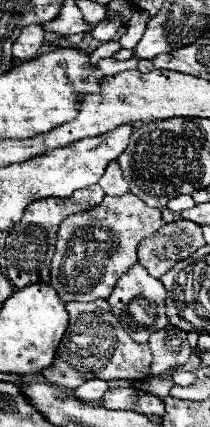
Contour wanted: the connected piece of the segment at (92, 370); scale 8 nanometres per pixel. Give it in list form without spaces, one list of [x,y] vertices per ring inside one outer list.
[[[105,299],[93,303],[71,303],[65,307],[69,313],[69,327],[57,347],[53,363],[41,371],[49,383],[73,391],[91,379],[145,381],[149,377],[149,345],[135,345],[135,341],[131,341]]]

